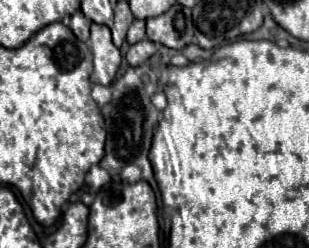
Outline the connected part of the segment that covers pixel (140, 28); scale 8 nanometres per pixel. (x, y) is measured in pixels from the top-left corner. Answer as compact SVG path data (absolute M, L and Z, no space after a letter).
M134 21L134 23L130 25L130 29L128 29L126 41L128 41L130 45L134 45L134 43L138 43L138 41L142 41L142 39L146 39L146 21Z

